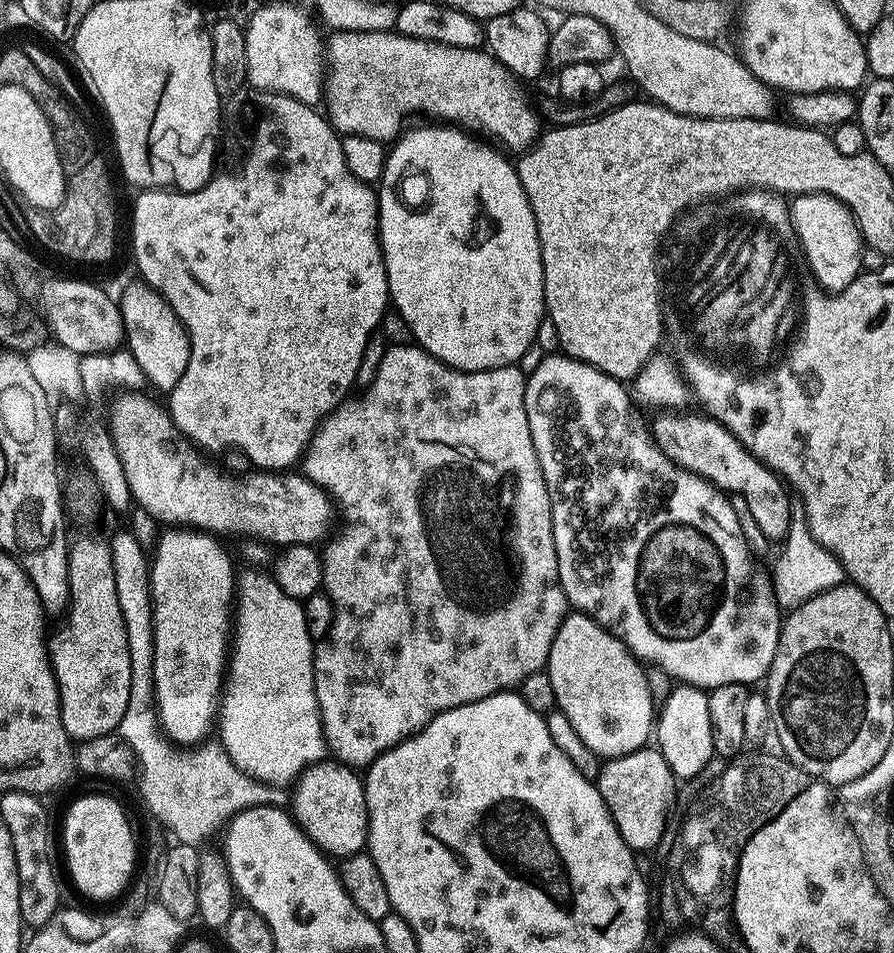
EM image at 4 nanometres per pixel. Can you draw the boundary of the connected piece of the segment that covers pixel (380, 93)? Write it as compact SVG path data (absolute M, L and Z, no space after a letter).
M395 30L333 31L331 35L332 37L327 37L326 40L326 66L329 70L326 76L326 112L332 127L341 134L392 142L401 135L407 116L412 116L415 112L425 112L428 116L438 116L442 122L457 122L462 126L470 124L474 128L481 128L493 136L493 141L501 140L496 142L505 149L513 148L516 154L531 148L541 135L541 121L529 101L527 104L524 100L523 94L516 86L517 79L508 71L507 66L487 50L451 48L445 44L402 36Z

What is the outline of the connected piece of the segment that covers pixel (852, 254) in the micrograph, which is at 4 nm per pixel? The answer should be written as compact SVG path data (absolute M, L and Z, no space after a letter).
M826 194L793 196L789 204L792 205L788 208L788 216L792 219L792 228L796 231L797 238L800 239L800 248L808 259L808 268L813 276L811 279L825 293L841 292L862 271L860 227L856 225L852 211L833 196Z

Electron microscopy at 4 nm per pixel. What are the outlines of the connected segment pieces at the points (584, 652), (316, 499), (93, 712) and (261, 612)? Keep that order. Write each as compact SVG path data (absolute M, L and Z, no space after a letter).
M569 611L558 626L558 634L554 634L546 665L550 686L554 686L556 708L564 712L566 718L570 718L582 742L586 742L586 746L590 746L590 750L594 750L597 756L625 756L649 743L654 732L654 701L647 689L644 667L620 639L582 612Z
M126 394L120 403L116 406L116 418L114 426L112 425L112 440L116 443L118 454L122 458L122 466L126 470L126 482L130 482L130 490L132 497L137 505L141 504L150 515L156 520L162 520L166 526L191 526L196 530L203 530L213 534L221 534L220 532L246 532L260 538L269 540L272 544L280 544L279 546L287 546L290 544L310 544L319 545L319 540L323 541L329 535L328 523L332 520L332 508L334 510L333 501L330 499L324 489L319 488L313 480L309 480L303 474L297 476L288 476L292 474L256 474L260 476L248 476L245 480L234 480L227 476L226 473L216 473L214 469L207 468L202 461L196 457L197 451L181 436L177 431L176 425L172 423L172 417L163 407L158 408L148 397L136 396L140 394Z
M80 536L71 541L68 582L70 594L64 625L53 636L51 633L47 646L60 695L62 726L66 726L73 741L79 742L113 735L120 727L122 714L126 714L126 702L130 702L130 642L126 638L126 622L122 622L122 606L118 606L118 586L114 586L114 562L107 539Z
M252 572L245 580L243 577L238 584L238 609L234 614L234 645L230 654L230 675L227 677L222 694L222 705L218 710L218 732L220 728L218 740L230 754L234 764L256 780L262 780L267 784L277 786L291 785L299 780L301 772L305 772L313 764L321 763L329 755L328 740L324 736L324 723L320 717L320 707L314 690L313 651L314 642L310 638L310 630L306 628L306 614L304 613L303 603L290 598L290 594L286 594L286 590L282 590L277 586L275 579L271 575L259 576L258 573Z

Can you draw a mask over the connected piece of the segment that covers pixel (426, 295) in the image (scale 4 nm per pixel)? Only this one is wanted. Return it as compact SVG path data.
M438 126L442 128L412 128L409 127L388 148L388 161L384 167L384 173L378 185L378 203L380 206L380 248L384 252L384 265L386 266L386 274L388 275L388 294L390 304L395 311L402 314L402 318L406 318L406 322L410 322L410 330L412 331L413 341L419 347L426 349L434 358L438 358L444 364L449 364L452 368L457 368L463 372L481 372L482 370L490 370L491 368L501 368L507 364L519 365L520 359L527 354L528 351L533 351L536 343L536 335L538 334L538 326L546 318L546 309L544 307L544 267L542 266L542 254L540 253L540 239L538 238L538 226L534 214L530 210L530 202L526 198L526 190L522 190L522 182L516 173L516 164L513 161L508 161L503 156L505 153L499 147L493 146L491 143L483 144L480 140L475 140L472 136L467 136L467 131L461 130L456 126Z

